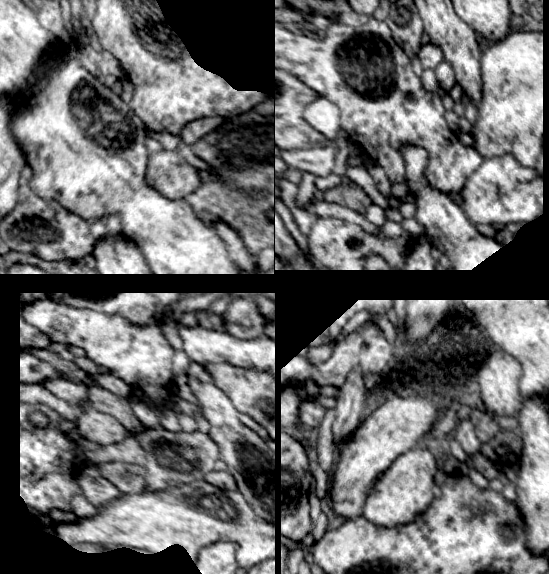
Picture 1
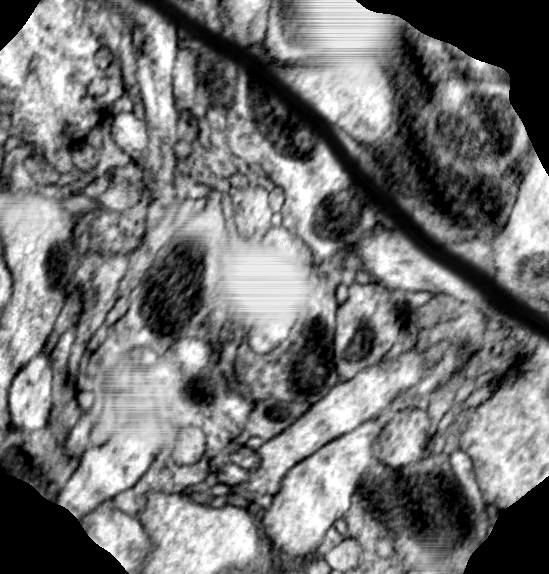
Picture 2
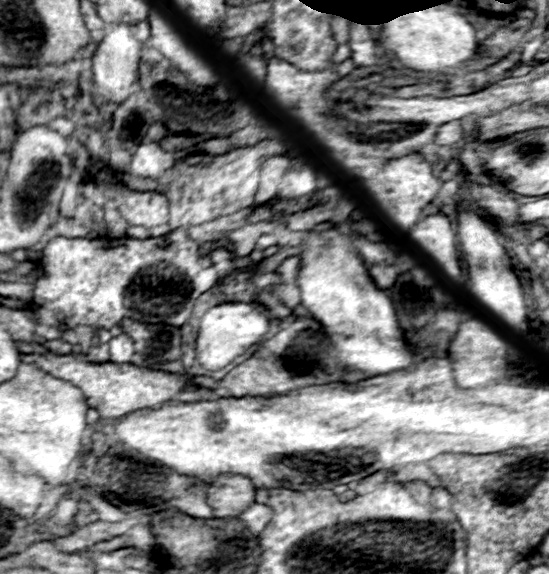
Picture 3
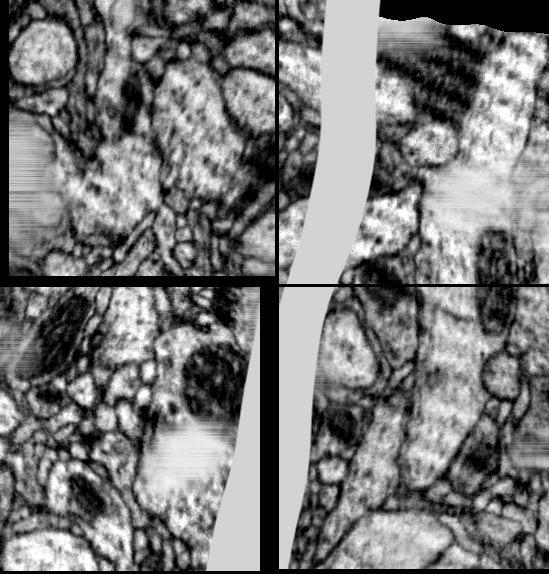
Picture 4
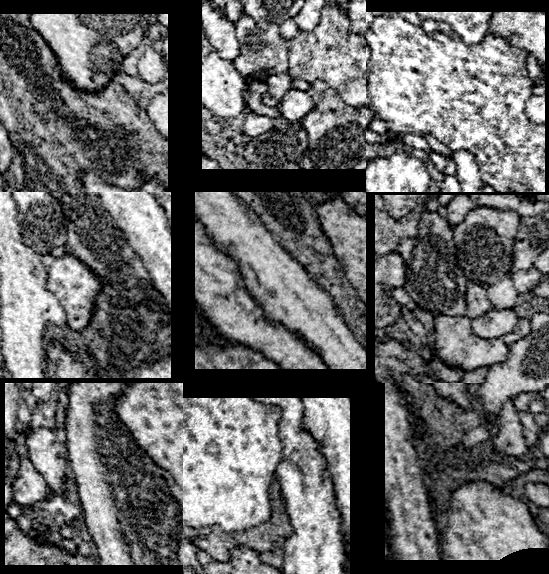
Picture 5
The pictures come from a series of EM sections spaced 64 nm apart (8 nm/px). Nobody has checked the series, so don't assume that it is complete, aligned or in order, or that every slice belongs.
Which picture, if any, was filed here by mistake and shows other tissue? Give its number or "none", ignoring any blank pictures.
5

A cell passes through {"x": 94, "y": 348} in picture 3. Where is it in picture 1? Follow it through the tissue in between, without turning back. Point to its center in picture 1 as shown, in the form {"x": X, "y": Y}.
{"x": 445, "y": 75}

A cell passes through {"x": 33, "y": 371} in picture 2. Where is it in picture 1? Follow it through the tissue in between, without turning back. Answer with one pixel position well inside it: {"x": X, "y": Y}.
{"x": 342, "y": 246}

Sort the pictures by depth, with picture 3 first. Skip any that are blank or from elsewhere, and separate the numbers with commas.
3, 4, 1, 2

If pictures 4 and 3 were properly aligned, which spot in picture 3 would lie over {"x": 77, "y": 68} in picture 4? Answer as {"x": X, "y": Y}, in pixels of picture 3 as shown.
{"x": 420, "y": 77}

